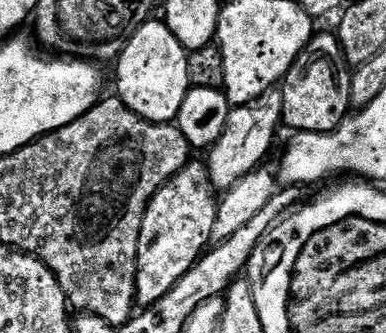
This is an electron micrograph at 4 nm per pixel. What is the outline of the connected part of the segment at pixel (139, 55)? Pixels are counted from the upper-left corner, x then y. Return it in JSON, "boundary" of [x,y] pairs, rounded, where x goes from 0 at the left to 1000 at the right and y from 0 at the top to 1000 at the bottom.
{"boundary":[[[378,63],[360,78],[332,123],[332,135],[301,180],[306,198],[303,294],[332,315],[363,351],[396,369],[451,369],[466,339],[466,315],[477,315],[477,291],[492,276],[492,234],[487,231],[487,156],[456,123],[456,111],[430,81],[427,66]]]}

